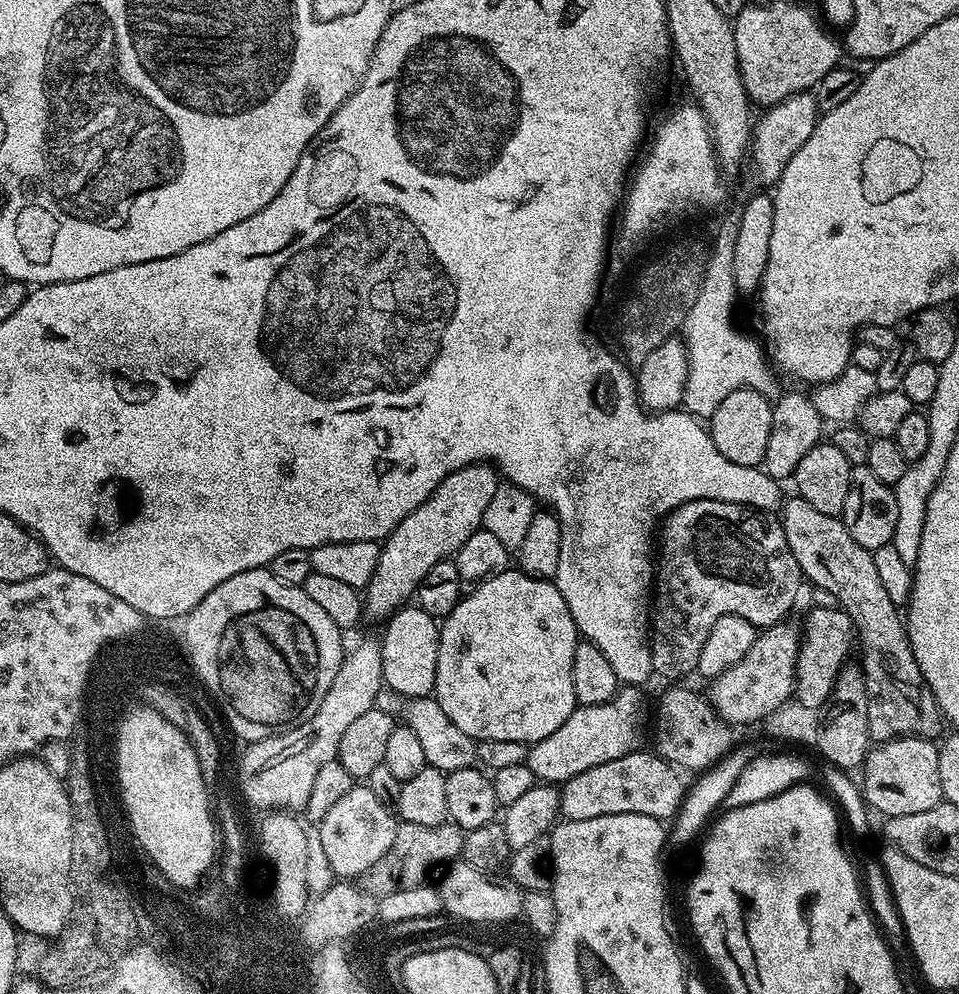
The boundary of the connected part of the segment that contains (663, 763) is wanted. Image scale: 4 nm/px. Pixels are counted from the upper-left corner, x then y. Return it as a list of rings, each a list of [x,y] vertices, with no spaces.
[[[637,750],[574,775],[559,789],[559,815],[564,820],[602,818],[610,814],[642,814],[668,822],[680,811],[686,795],[681,773],[655,751]]]

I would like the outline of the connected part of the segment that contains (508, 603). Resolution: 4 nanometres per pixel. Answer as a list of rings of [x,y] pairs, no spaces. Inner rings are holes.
[[[519,570],[503,572],[486,582],[475,585],[467,594],[461,595],[458,606],[454,606],[454,610],[450,610],[450,614],[443,617],[438,642],[438,670],[436,671],[434,699],[438,702],[438,706],[442,706],[446,718],[450,718],[450,722],[454,722],[454,726],[458,726],[462,734],[472,737],[473,741],[486,738],[506,738],[506,742],[534,745],[562,726],[578,707],[572,677],[574,650],[577,643],[578,633],[574,618],[570,614],[570,606],[566,606],[566,598],[562,598],[562,594],[552,580],[537,580],[535,576],[528,576]]]

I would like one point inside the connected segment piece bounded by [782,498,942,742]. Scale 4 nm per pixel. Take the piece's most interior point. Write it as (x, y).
(900, 703)

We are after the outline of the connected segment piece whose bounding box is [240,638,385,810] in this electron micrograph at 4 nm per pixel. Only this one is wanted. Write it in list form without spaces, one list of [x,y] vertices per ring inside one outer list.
[[[379,639],[364,640],[347,649],[338,674],[326,690],[320,709],[309,720],[289,732],[254,740],[240,756],[240,792],[256,808],[263,810],[303,810],[310,798],[318,769],[336,759],[338,742],[351,724],[366,710],[377,707],[380,688],[385,687],[382,674],[382,650]]]

